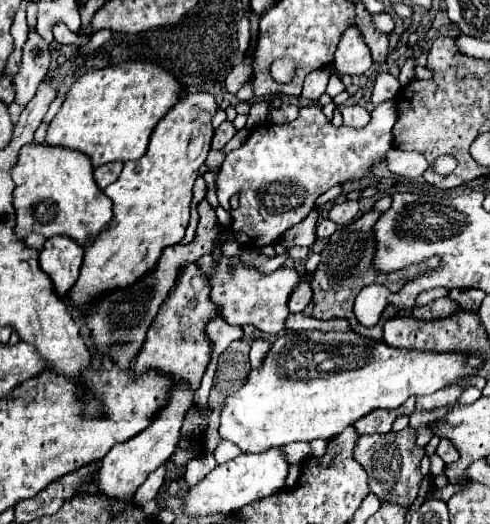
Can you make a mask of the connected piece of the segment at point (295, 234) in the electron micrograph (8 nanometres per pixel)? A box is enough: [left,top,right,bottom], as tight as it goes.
[280,208,320,249]

